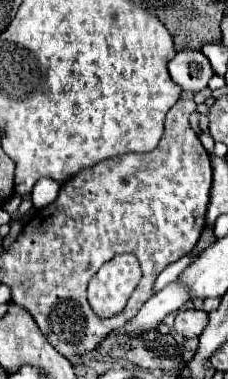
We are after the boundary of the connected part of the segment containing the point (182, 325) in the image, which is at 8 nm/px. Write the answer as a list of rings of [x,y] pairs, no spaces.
[[[179,310],[175,316],[175,332],[183,338],[197,338],[207,326],[207,314],[201,310]]]

